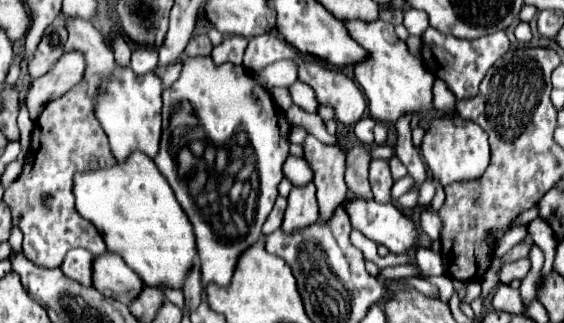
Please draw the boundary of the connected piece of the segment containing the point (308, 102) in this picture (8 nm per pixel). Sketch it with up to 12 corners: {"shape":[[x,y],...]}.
{"shape":[[304,82],[290,88],[296,106],[306,112],[318,110],[316,94]]}

